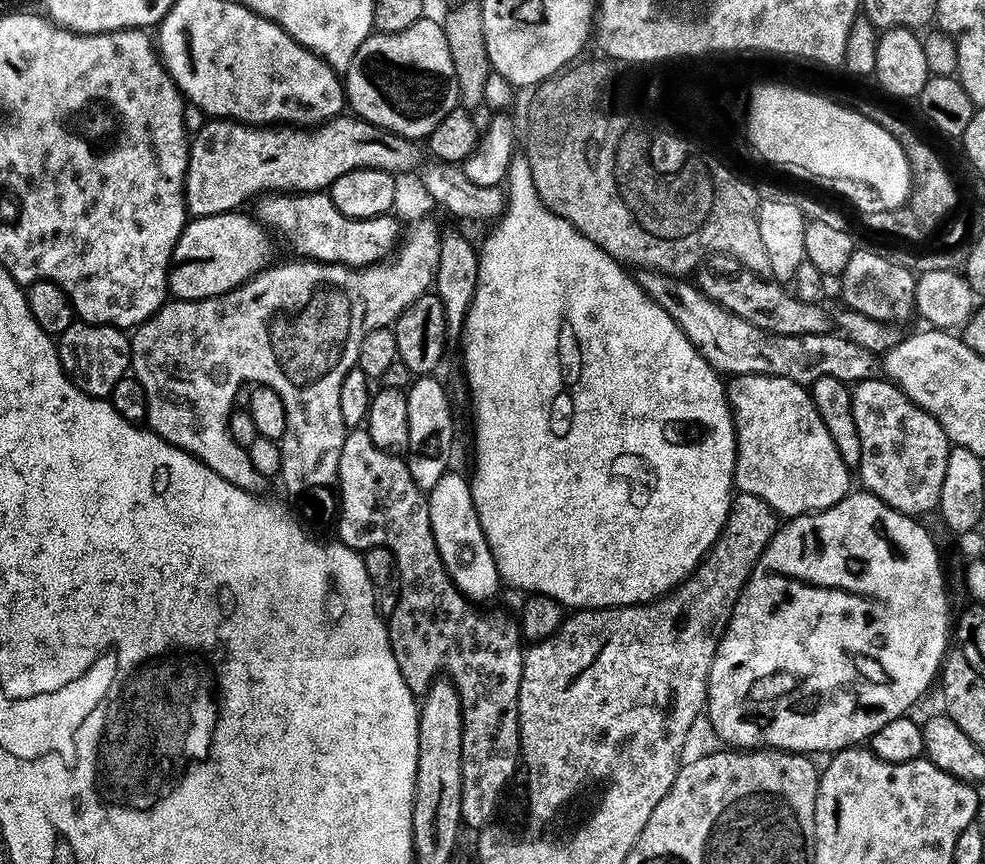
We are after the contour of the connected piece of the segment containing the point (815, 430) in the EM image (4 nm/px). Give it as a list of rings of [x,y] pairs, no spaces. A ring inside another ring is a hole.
[[[738,376],[727,385],[728,404],[732,407],[732,421],[736,423],[736,483],[745,496],[762,498],[776,511],[777,517],[796,520],[838,506],[853,495],[853,473],[842,462],[818,406],[814,406],[812,393],[805,385],[795,384],[786,378],[773,376]]]

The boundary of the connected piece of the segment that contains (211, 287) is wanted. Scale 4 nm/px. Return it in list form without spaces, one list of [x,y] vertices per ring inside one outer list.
[[[239,212],[218,216],[200,216],[189,223],[180,236],[178,250],[174,257],[174,267],[169,275],[169,291],[175,299],[194,302],[225,296],[267,269],[270,258],[267,229],[258,220],[256,222],[244,215],[245,213]]]

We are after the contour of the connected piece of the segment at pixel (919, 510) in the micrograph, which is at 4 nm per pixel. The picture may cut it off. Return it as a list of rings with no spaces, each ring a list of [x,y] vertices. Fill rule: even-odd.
[[[884,378],[862,380],[852,388],[852,405],[854,406],[854,422],[858,426],[858,434],[862,438],[862,458],[858,469],[858,480],[872,495],[878,497],[886,506],[896,512],[913,518],[924,518],[927,512],[935,513],[940,507],[942,498],[942,482],[946,478],[950,441],[942,426],[929,412],[922,411],[913,400],[909,400],[895,384]],[[912,442],[918,446],[926,446],[930,450],[930,458],[914,458]]]

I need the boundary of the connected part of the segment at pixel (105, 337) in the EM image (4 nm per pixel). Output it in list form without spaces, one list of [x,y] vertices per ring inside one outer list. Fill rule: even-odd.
[[[74,322],[66,334],[59,337],[58,347],[60,350],[60,361],[64,367],[64,373],[72,379],[77,388],[81,388],[87,396],[97,398],[111,397],[111,392],[124,380],[124,375],[129,375],[132,367],[132,342],[127,331],[110,326],[98,326],[97,324],[86,324]]]

